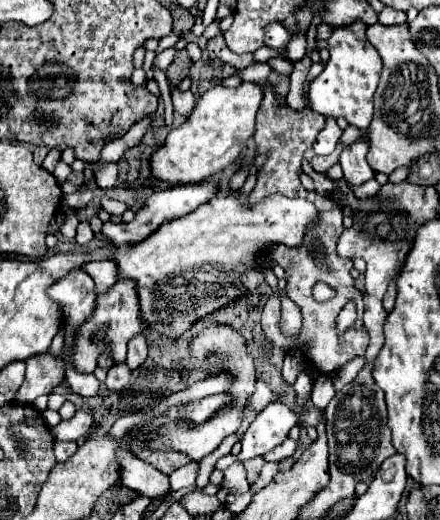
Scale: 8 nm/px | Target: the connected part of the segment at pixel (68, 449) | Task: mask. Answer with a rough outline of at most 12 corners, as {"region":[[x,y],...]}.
{"region":[[56,441],[54,453],[58,461],[66,461],[76,453],[74,441]]}

